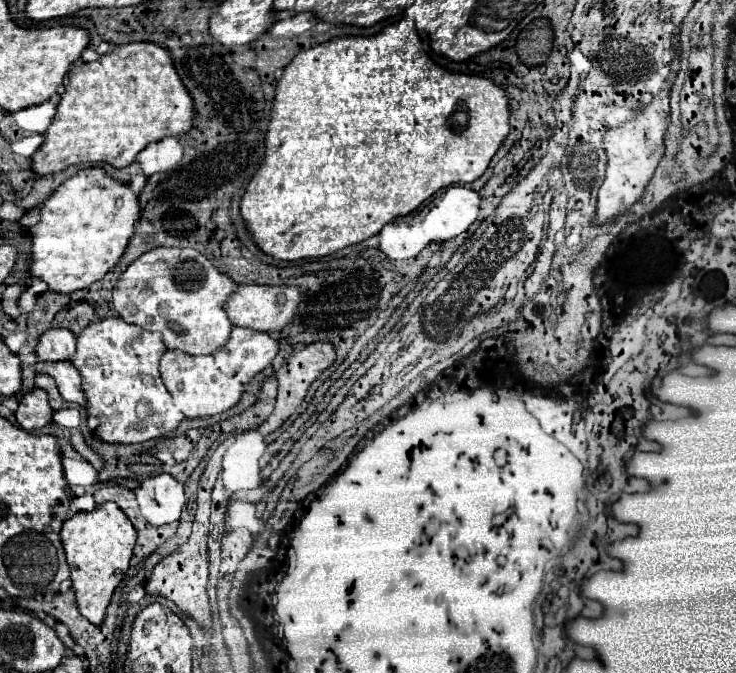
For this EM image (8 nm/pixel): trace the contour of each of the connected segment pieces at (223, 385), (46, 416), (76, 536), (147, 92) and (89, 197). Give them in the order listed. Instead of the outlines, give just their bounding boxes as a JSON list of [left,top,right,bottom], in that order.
[[159,351,243,419],[15,387,53,431],[61,503,137,625],[31,43,193,177],[27,167,141,293]]

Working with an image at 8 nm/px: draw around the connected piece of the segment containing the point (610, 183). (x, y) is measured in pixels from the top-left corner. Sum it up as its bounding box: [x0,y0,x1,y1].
[595,103,667,223]

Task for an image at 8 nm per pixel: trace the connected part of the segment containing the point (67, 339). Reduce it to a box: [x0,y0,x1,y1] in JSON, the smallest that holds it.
[35,329,75,361]

